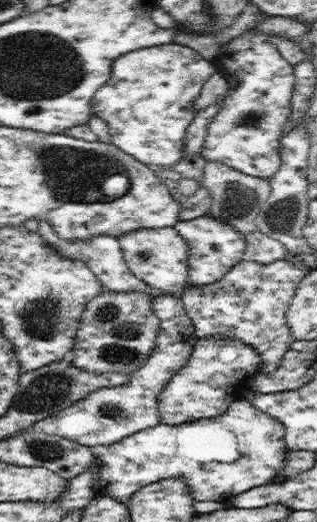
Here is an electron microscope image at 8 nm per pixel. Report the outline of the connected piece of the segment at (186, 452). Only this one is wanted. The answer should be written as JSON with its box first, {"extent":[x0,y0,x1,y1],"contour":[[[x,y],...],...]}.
{"extent":[94,397,289,504],"contour":[[[243,397],[232,402],[220,416],[179,425],[160,422],[156,426],[134,432],[120,442],[103,448],[101,446],[96,453],[99,458],[99,475],[94,483],[94,494],[96,497],[113,496],[127,504],[131,496],[142,487],[162,479],[182,477],[196,500],[228,503],[233,496],[272,482],[277,474],[282,473],[289,451],[285,443],[285,426]]]}

